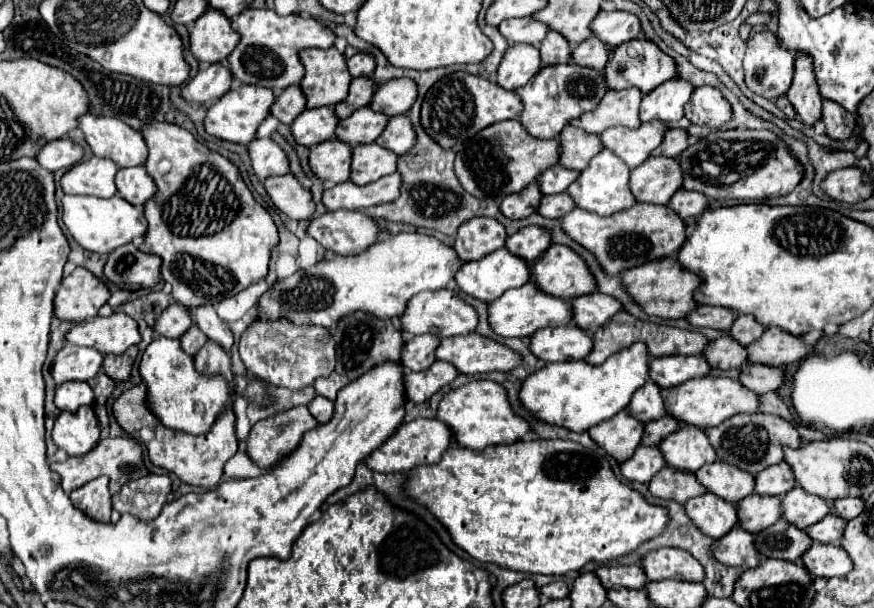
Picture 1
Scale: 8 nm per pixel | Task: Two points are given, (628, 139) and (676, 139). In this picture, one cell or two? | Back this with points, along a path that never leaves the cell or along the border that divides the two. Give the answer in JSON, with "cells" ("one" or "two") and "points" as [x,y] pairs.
{"cells":"two","points":[[651,155],[651,153],[656,148],[658,148],[658,146],[662,143],[667,128]]}

